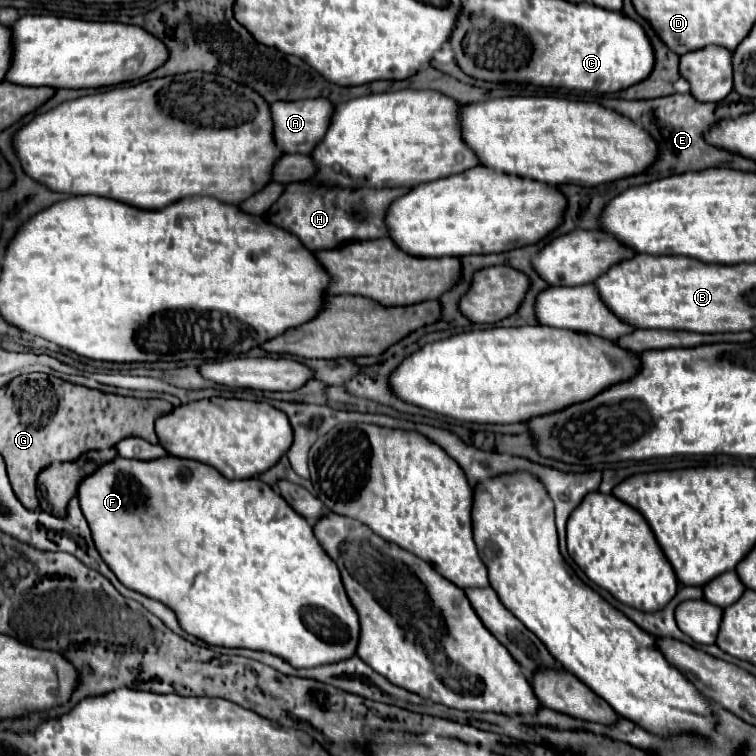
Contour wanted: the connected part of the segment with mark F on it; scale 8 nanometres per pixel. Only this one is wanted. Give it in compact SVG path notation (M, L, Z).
M175 456L159 458L159 460L127 460L127 458L115 458L111 464L105 464L99 468L93 476L87 476L79 484L77 492L81 510L85 520L91 526L93 542L101 554L101 558L107 562L107 566L113 570L113 574L119 578L119 582L131 590L137 590L139 594L145 594L153 600L159 600L167 608L171 608L179 620L179 626L213 646L231 646L231 648L249 648L249 650L261 650L275 654L283 658L287 664L293 668L317 668L317 666L329 666L337 664L341 660L349 660L351 656L357 654L357 644L359 644L359 616L357 610L353 608L341 580L341 572L337 564L327 556L323 546L319 544L313 526L299 516L285 500L281 494L273 492L271 486L261 482L259 478L251 480L227 480L223 478L215 468L201 464L197 460L183 460Z

